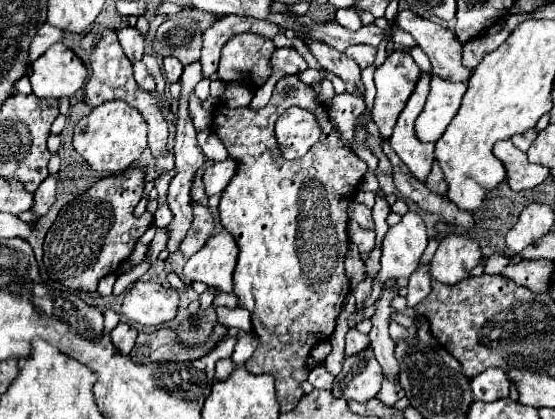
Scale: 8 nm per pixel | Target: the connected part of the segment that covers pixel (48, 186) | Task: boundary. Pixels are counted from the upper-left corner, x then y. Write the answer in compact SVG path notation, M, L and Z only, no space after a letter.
M49 176L43 186L39 186L39 190L35 192L35 204L31 208L31 212L35 212L37 218L45 216L49 206L53 204L55 200L55 186L57 186L57 176Z

